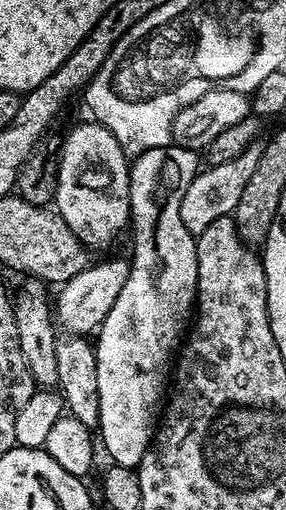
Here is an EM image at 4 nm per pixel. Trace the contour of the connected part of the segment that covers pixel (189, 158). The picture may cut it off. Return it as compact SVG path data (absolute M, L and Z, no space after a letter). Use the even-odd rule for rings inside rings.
M170 146L167 148L152 148L146 152L140 152L138 156L132 157L128 165L129 170L129 219L131 221L131 232L133 228L133 256L129 260L130 274L127 282L119 296L115 298L115 306L106 314L104 322L95 336L95 347L97 350L97 369L99 370L99 433L101 440L105 443L105 452L112 463L128 468L136 468L141 459L147 454L149 445L152 444L154 435L159 427L159 417L163 412L163 405L167 400L167 389L171 384L171 373L175 368L175 357L183 344L183 337L191 324L191 317L195 312L197 303L197 237L187 230L180 217L180 206L183 203L184 194L191 182L198 174L198 153L191 148L179 148Z

